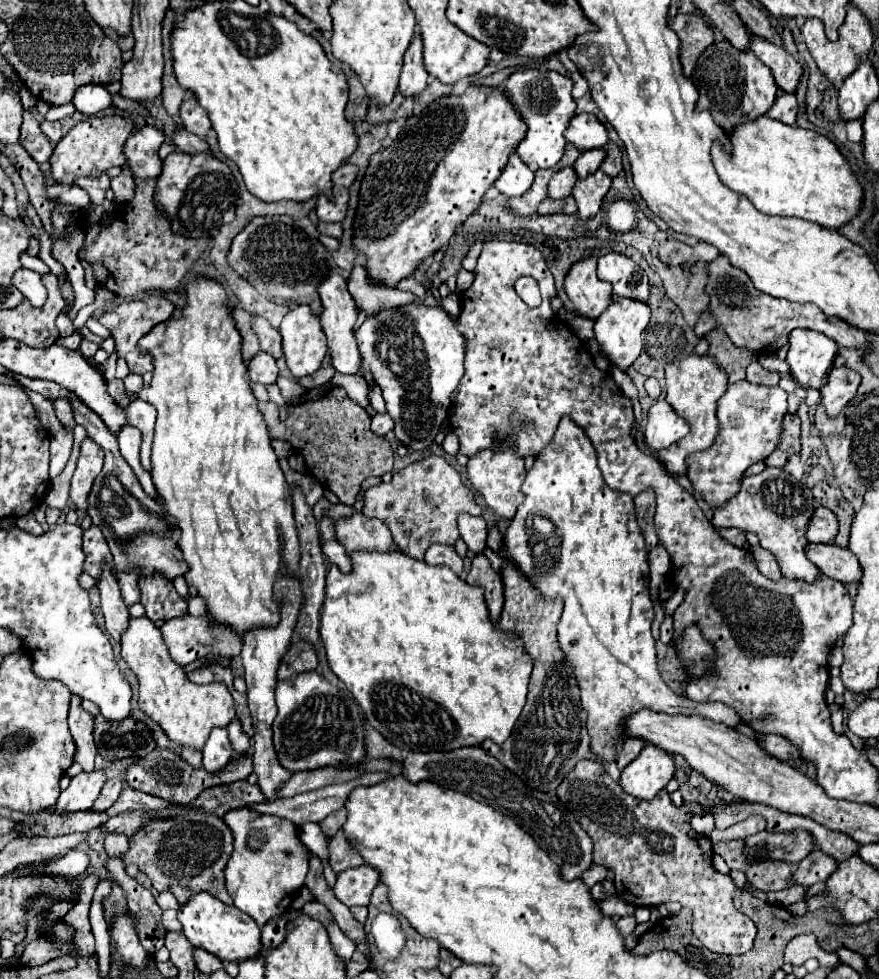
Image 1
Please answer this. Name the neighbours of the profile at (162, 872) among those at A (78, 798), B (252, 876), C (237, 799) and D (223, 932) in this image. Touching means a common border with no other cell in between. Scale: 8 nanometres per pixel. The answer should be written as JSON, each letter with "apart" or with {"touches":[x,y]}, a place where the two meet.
{"A":"apart","B":{"touches":[228,860]},"C":{"touches":[212,813]},"D":{"touches":[210,895]}}

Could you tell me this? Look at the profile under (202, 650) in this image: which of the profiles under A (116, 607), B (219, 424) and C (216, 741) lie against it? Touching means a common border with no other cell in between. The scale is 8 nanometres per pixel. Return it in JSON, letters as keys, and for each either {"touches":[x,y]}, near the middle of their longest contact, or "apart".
{"A":"apart","B":{"touches":[223,623]},"C":"apart"}

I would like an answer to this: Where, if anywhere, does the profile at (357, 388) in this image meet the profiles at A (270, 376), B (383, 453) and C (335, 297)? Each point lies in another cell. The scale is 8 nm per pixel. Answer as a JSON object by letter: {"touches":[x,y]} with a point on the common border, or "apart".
{"A":"apart","B":{"touches":[349,396]},"C":{"touches":[347,374]}}

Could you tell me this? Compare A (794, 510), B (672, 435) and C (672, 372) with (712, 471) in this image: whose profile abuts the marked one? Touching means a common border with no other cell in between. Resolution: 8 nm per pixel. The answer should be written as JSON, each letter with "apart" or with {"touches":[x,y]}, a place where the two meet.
{"A":{"touches":[731,497]},"B":"apart","C":{"touches":[716,432]}}

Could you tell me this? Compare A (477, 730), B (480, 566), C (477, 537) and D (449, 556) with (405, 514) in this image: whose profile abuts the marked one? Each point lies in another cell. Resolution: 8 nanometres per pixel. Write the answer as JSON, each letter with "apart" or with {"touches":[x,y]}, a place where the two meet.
{"A":{"touches":[410,555]},"B":"apart","C":{"touches":[457,519]},"D":{"touches":[436,543]}}

